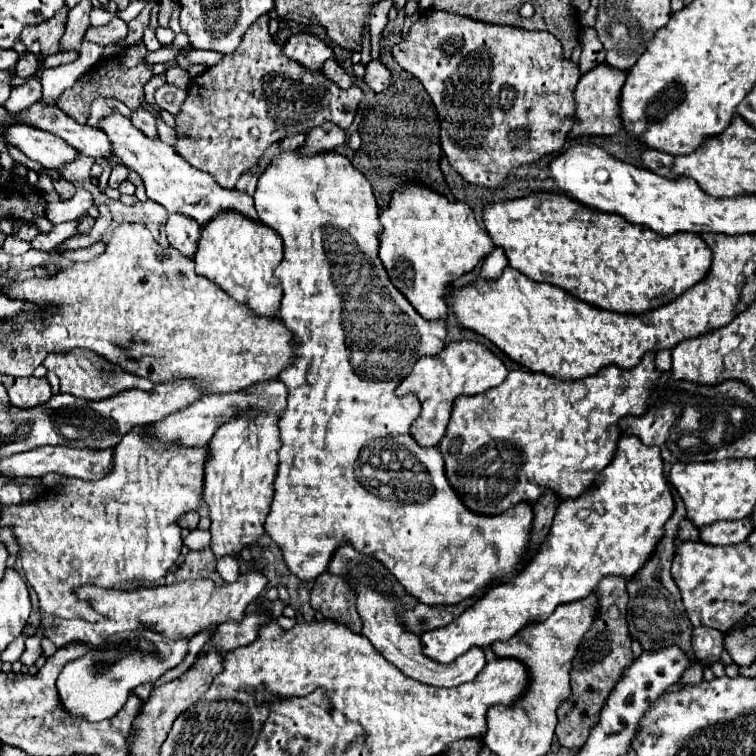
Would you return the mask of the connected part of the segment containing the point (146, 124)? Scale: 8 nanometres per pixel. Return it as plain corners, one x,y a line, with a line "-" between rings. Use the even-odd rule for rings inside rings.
135,109
133,115
131,115
131,121
135,123
135,127
139,127
139,131
143,131
145,135
157,135
157,129
155,129
155,117
149,109

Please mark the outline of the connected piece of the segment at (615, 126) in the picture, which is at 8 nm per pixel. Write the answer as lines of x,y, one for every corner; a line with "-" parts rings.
601,63
597,67
593,67
591,71
587,71
579,83
577,83
577,93
575,93
575,101
577,101
577,115
575,115
575,125
569,133
569,137
579,137
579,135
615,135
621,127
621,89
623,89
623,81
627,81
627,71
615,69
607,63

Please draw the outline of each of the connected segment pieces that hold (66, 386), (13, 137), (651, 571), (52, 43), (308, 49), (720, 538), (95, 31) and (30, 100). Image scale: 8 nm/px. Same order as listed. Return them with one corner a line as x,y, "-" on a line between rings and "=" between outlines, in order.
73,349
69,353
49,353
47,359
43,361
43,365
61,379
61,393
71,393
71,395
83,397
83,399
93,399
93,401
107,399
111,395
117,395
119,391
125,391
127,387
139,387
145,391
151,391
151,387
153,387
153,383
149,379
123,371
123,367
117,367
115,363
107,361
105,357
101,357
93,351
=
25,123
9,127
5,141
23,151
31,161
37,161
47,169
61,169
81,157
75,147
63,143
63,139
59,139
57,135
51,135
47,131
35,131
=
673,491
675,497
675,513
671,519
665,523
663,537
655,549
655,553
649,557
649,561
635,573
635,577
629,579
627,591
629,591
629,605
627,605
627,621
629,621
629,631
631,635
643,645
643,649
651,647
667,647
671,643
679,643
683,651
687,649
687,655
691,655
691,661
695,659
693,649
691,649
691,623
685,615
685,607
681,603
681,593
671,579
669,567
671,559
675,553
675,539
677,539
677,527
679,521
685,519
685,503
681,501
679,493
=
61,7
51,19
39,23
39,25
27,25
23,27
21,41
25,47
29,47
35,39
41,43
41,57
47,57
51,53
59,51
59,41
65,33
65,23
67,23
69,7
=
293,33
285,47
283,47
285,55
291,59
299,59
299,63
307,65
307,67
323,67
323,63
329,59
329,45
313,33
=
751,517
739,521
715,521
701,529
699,539
709,545
733,545
733,543
743,543
753,529
755,525
=
113,17
107,25
103,27
89,27
87,33
85,33
85,39
87,41
93,41
101,47
107,47
107,45
117,45
121,41
125,41
127,37
127,23
119,17
=
29,77
23,85
15,87
15,91
11,91
11,97
7,99
5,107
9,111
21,111
21,109
27,109
29,105
33,105
35,101
39,101
41,95
43,95
41,79
39,77

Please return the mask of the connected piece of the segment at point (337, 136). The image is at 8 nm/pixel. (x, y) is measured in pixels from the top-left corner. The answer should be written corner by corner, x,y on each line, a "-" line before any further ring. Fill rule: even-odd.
323,123
307,133
307,139
301,147
303,153
319,153
319,151
333,151
335,147
347,141
345,129
337,127
335,123

